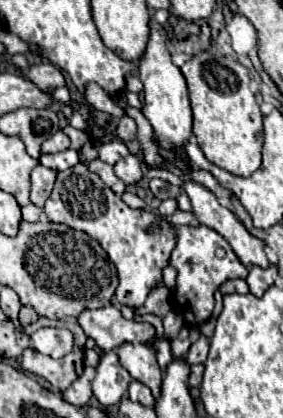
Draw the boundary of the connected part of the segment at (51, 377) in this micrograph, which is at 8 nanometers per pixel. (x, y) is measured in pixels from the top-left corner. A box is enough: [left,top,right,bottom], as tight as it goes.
[22,318,86,392]

